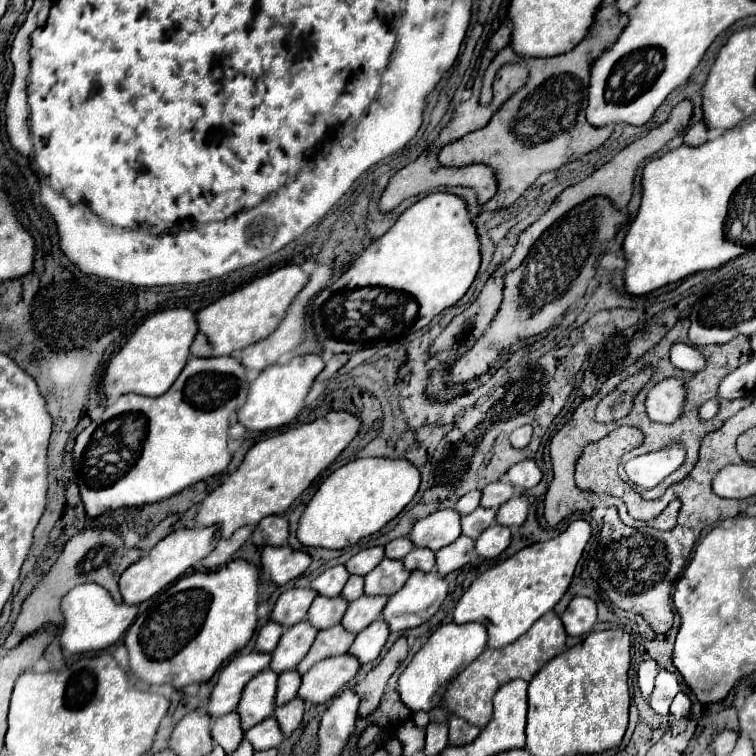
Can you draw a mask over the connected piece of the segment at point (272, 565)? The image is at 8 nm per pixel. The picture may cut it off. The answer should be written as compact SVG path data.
M264 547L262 549L262 569L270 575L270 581L276 585L284 585L290 579L300 577L308 565L310 555L304 551L292 551L290 547Z

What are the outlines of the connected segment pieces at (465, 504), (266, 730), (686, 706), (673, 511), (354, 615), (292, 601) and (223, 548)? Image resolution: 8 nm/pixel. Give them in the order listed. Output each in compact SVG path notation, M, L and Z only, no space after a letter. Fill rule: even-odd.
M470 491L470 493L466 493L458 503L456 503L456 511L460 513L460 515L468 515L468 513L472 513L478 505L480 505L480 495L482 495L482 491Z
M274 717L264 719L264 723L258 723L256 727L248 729L244 733L244 737L252 743L252 747L256 751L264 751L264 749L278 747L284 741L284 733L280 731L280 725L276 723Z
M678 693L670 705L670 715L674 717L686 717L690 711L690 699L684 693Z
M672 501L658 517L650 519L650 521L644 521L646 525L650 527L656 527L660 531L670 531L676 527L676 515L678 515L678 509L680 509L680 501Z
M362 595L356 601L350 601L348 611L342 619L342 625L352 631L352 633L360 633L364 627L368 627L370 623L374 623L380 615L382 609L386 607L388 597L384 595Z
M288 589L284 591L272 611L272 621L280 623L284 629L306 619L306 613L318 593L312 589Z
M240 527L240 529L236 529L236 531L232 533L232 537L220 539L218 545L214 547L214 551L212 551L208 557L204 557L204 559L200 561L200 565L202 565L204 569L222 567L222 565L234 555L234 551L238 551L240 545L250 537L250 533L252 533L252 527Z

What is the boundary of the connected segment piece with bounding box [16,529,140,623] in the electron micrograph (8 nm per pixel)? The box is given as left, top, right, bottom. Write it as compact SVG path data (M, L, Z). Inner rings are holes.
M86 529L80 531L78 535L74 535L62 549L60 557L56 559L56 563L52 565L52 569L42 577L42 581L32 589L32 593L26 597L26 601L22 603L20 615L16 619L16 623L60 623L60 599L76 585L82 583L98 583L102 587L106 587L112 597L118 601L120 593L118 593L118 579L124 573L126 567L130 567L134 561L138 561L140 551L138 549L126 549L122 545L122 539L116 531L112 529ZM98 555L110 555L112 561L110 565L104 567L104 561L100 561ZM30 607L42 607L42 609L30 609Z

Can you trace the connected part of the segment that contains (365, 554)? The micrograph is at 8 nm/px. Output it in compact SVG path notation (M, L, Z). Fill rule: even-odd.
M376 545L376 547L368 547L368 549L362 549L360 553L356 553L348 563L346 563L346 569L350 573L356 573L356 575L366 575L370 573L380 561L384 559L384 547Z

